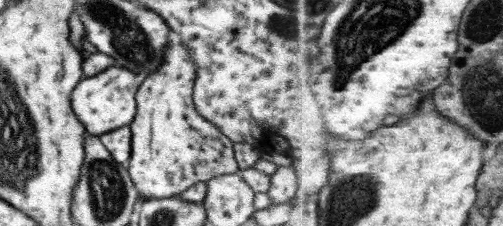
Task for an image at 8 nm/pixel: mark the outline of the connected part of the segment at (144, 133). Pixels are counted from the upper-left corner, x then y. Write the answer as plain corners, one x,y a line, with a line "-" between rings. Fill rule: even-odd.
173,37
164,47
160,67
148,74
135,92
136,115
128,125
131,137
127,173
138,197
143,200
177,197
195,183
206,183
213,177
239,171
233,155
232,141
219,132
210,121
202,118
195,109
192,100
195,76
196,67
190,60
189,52

